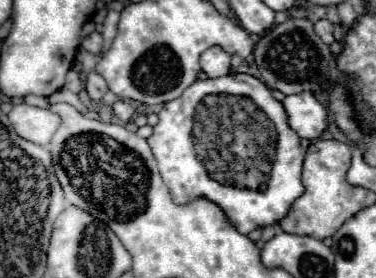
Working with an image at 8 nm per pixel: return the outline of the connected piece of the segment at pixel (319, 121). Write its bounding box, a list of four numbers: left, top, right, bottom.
[283,92,327,140]

